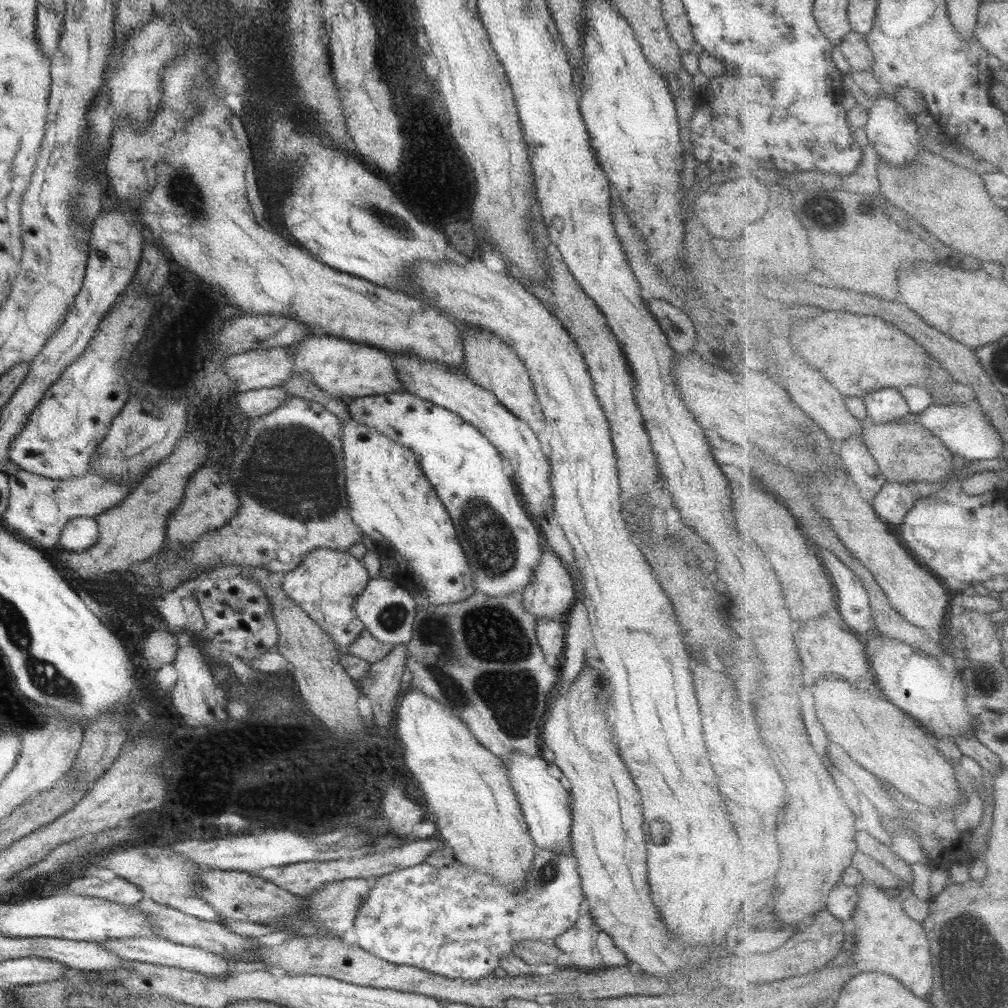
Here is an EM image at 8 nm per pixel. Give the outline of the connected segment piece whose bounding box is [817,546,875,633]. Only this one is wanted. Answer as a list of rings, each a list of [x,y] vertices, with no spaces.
[[[817,547],[839,590],[839,606],[850,630],[874,629],[875,610],[864,581],[835,552]]]

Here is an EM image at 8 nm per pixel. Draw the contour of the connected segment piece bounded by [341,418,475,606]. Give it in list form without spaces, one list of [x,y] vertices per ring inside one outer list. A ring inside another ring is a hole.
[[[353,418],[344,421],[342,426],[350,516],[364,535],[398,560],[402,572],[422,580],[422,584],[406,584],[406,588],[414,592],[417,606],[454,604],[472,596],[475,586],[470,565],[456,536],[453,520],[430,481],[422,474],[417,456],[389,436]]]

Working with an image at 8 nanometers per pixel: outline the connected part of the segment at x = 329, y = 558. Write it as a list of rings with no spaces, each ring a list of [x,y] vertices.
[[[331,548],[311,550],[292,572],[284,573],[282,590],[306,613],[344,653],[365,629],[353,604],[364,592],[370,574],[362,559],[348,551]]]

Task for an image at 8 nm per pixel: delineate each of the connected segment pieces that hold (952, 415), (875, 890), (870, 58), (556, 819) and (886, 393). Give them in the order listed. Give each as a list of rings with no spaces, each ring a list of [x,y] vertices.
[[[933,402],[915,419],[945,441],[945,445],[957,456],[965,456],[971,460],[992,460],[1000,457],[1000,453],[1003,452],[1005,443],[1002,433],[994,426],[994,421],[979,402],[949,402],[946,405],[937,405]]]
[[[872,882],[859,886],[861,902],[851,918],[855,922],[852,934],[857,942],[853,960],[861,972],[884,972],[896,976],[912,992],[922,998],[930,998],[936,987],[935,966],[929,931],[923,923],[910,916],[905,901],[892,896],[886,888]]]
[[[852,31],[839,48],[850,62],[853,73],[872,71],[876,66],[876,55],[869,45],[867,34]]]
[[[514,752],[508,762],[505,762],[508,767],[508,779],[512,783],[512,789],[517,794],[522,815],[526,821],[528,832],[534,839],[538,850],[550,849],[556,853],[562,851],[570,851],[570,836],[572,826],[572,808],[570,804],[573,803],[573,795],[564,789],[564,786],[554,776],[548,774],[548,767],[550,765],[542,756],[526,756],[522,752]]]
[[[883,388],[864,398],[868,408],[868,421],[892,423],[913,418],[908,400],[899,388]]]

